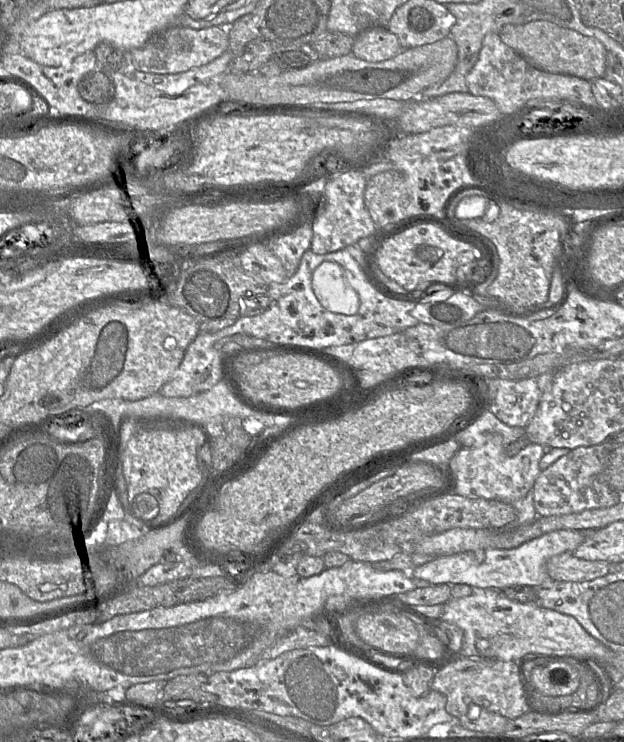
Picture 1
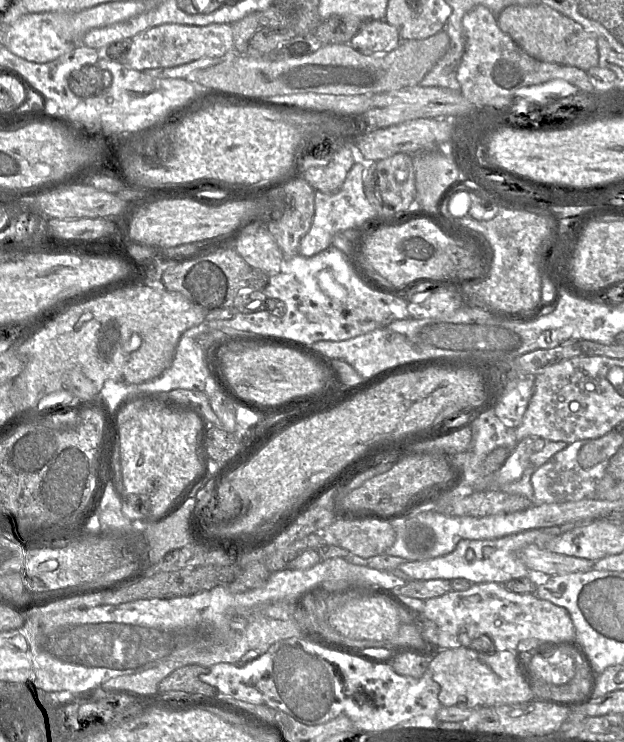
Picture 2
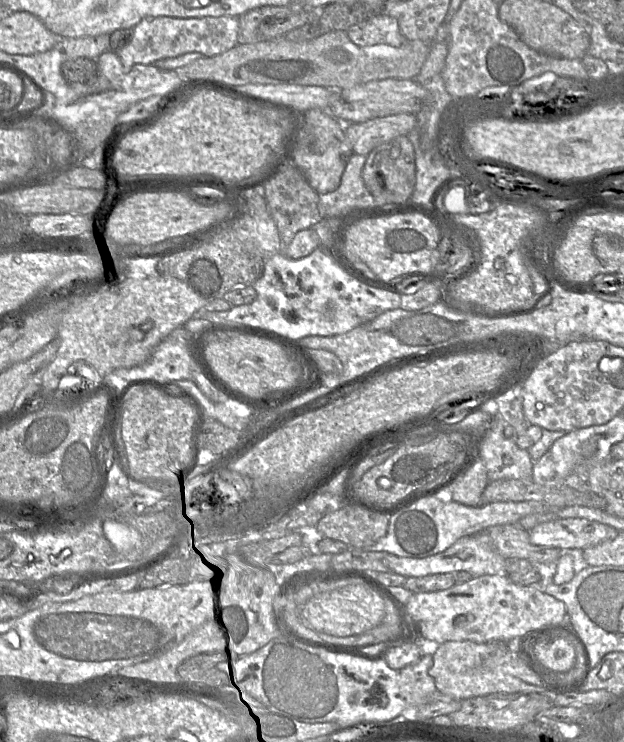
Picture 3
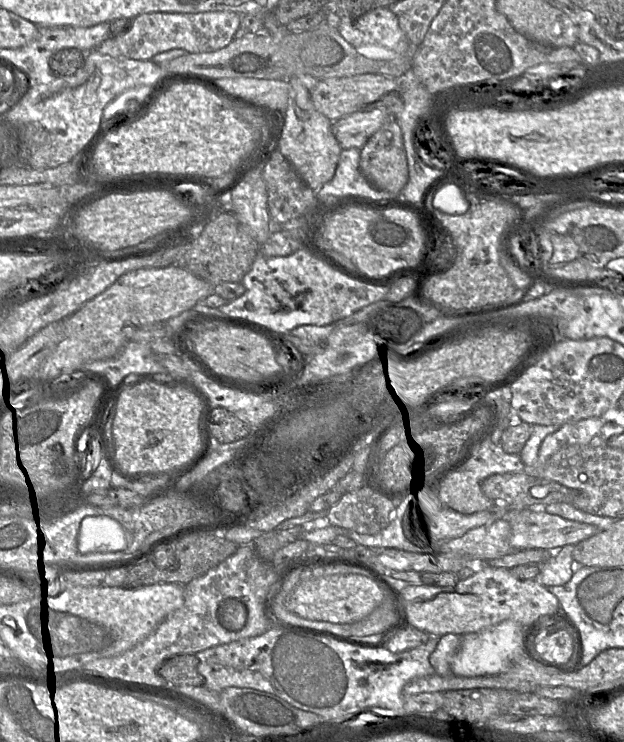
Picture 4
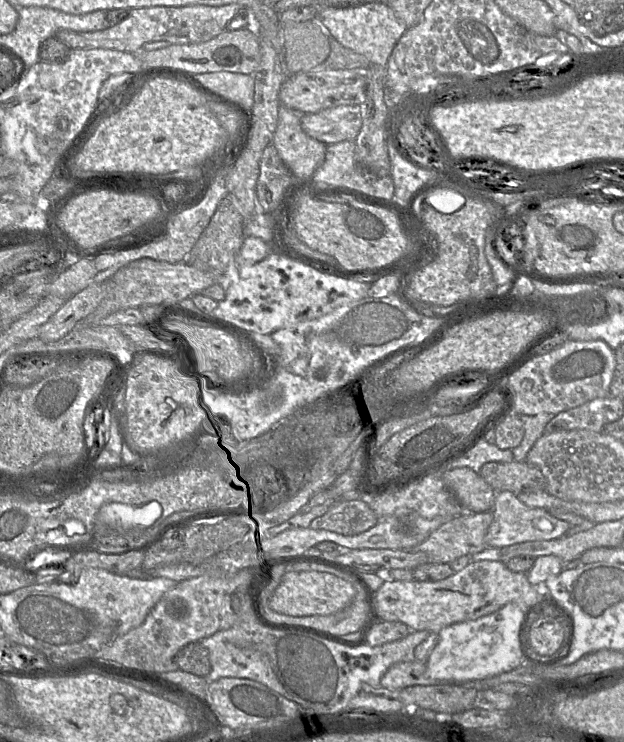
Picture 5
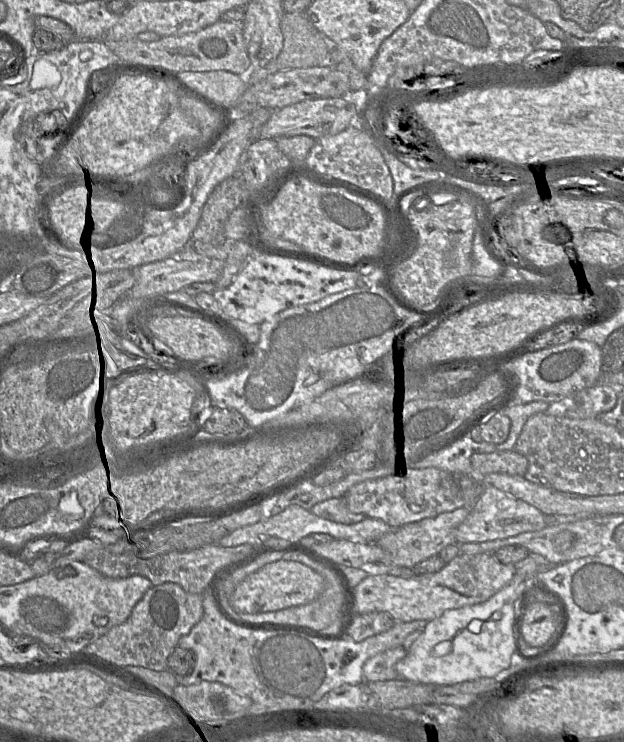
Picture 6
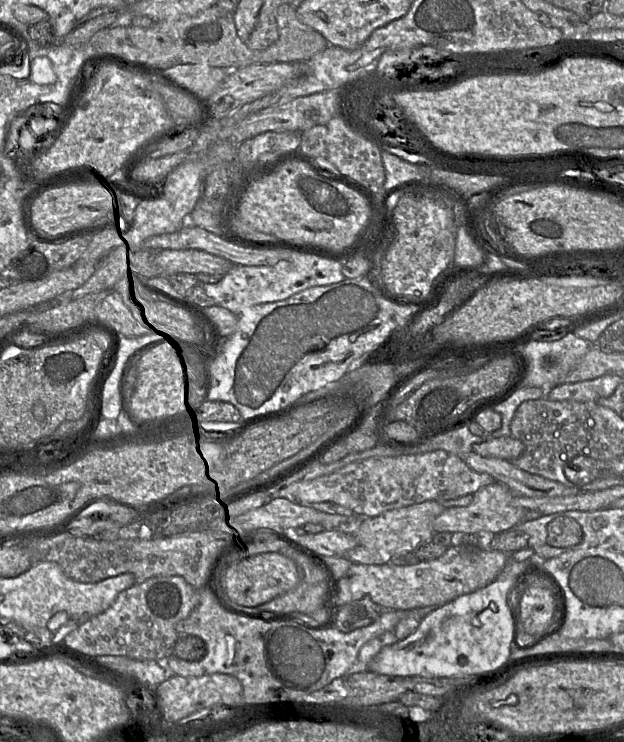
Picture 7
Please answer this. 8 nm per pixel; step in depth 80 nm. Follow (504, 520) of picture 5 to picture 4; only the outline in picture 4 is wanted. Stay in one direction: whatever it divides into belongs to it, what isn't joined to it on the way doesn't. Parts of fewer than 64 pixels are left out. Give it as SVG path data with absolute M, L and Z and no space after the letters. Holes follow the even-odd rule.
M543 507L509 509L506 520L511 527L510 545L514 549L562 548L566 545L576 545L602 531L598 527L590 524L580 523L549 514L544 511Z

